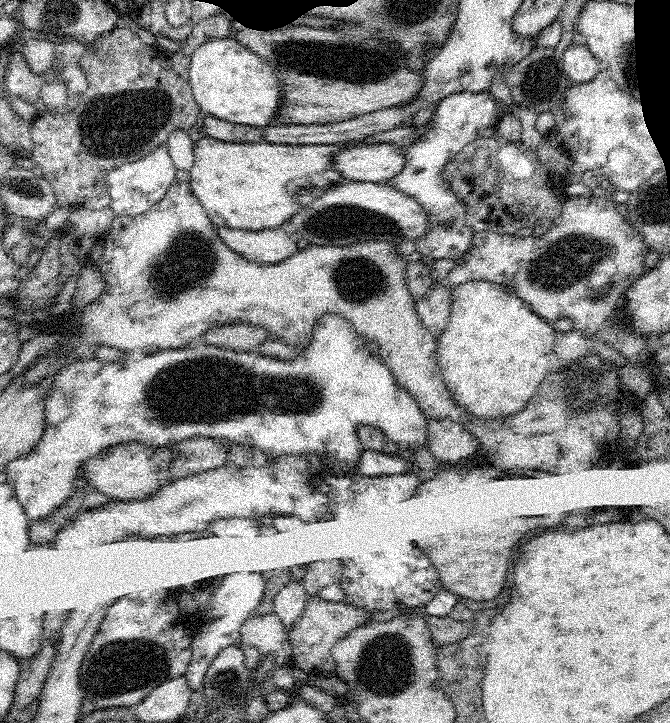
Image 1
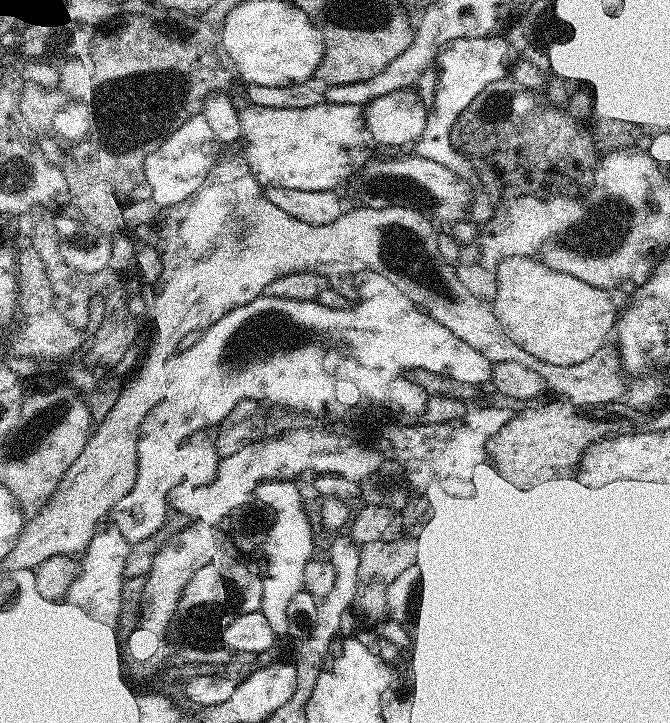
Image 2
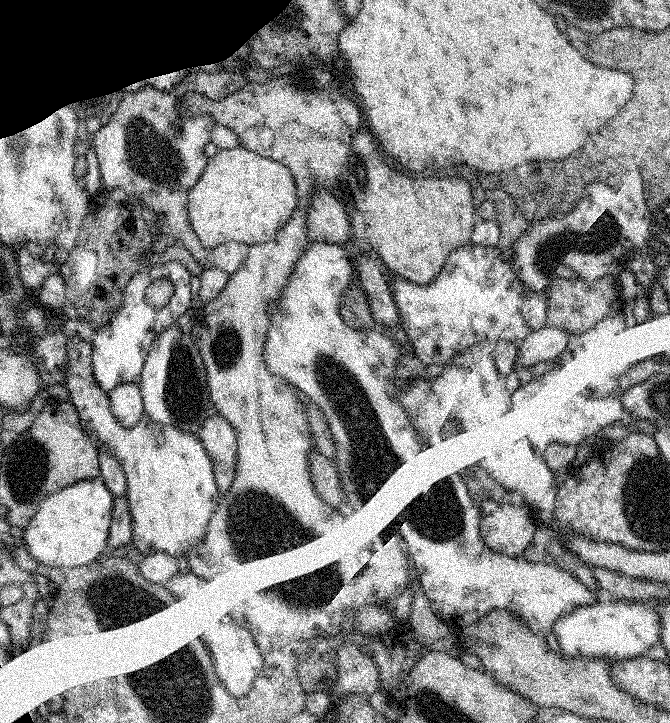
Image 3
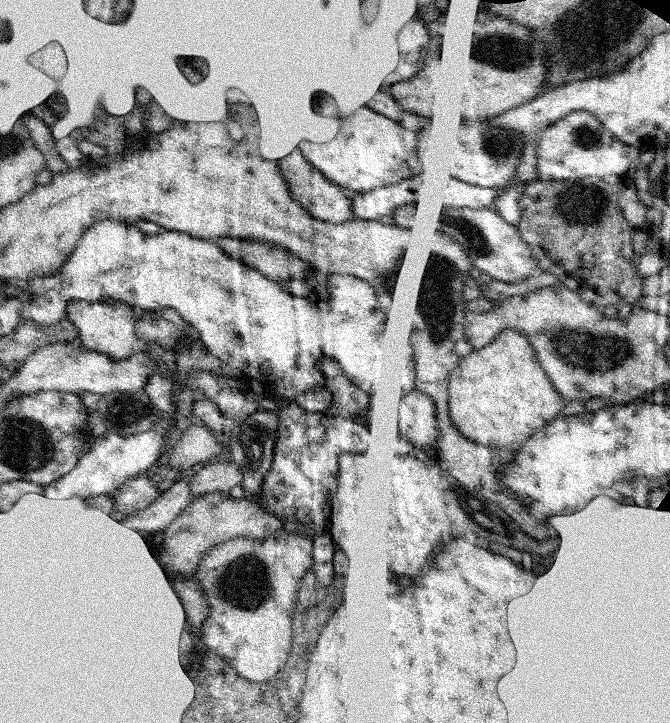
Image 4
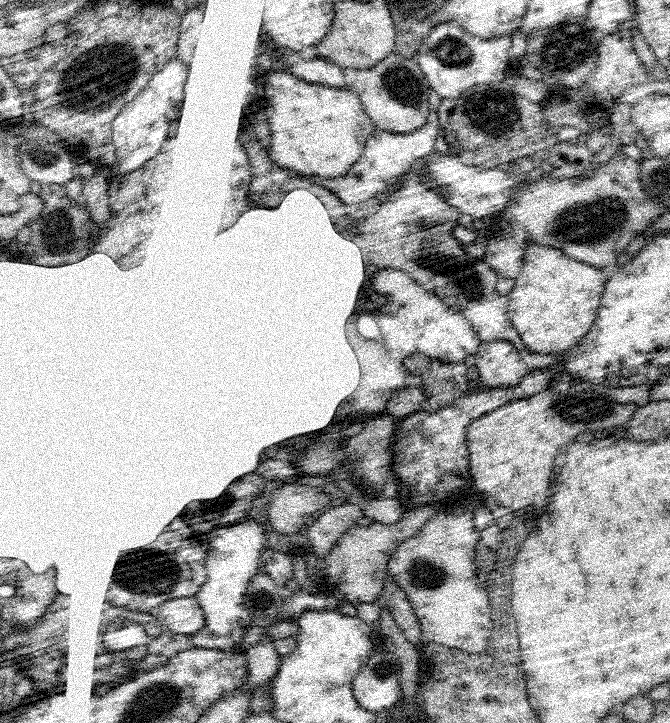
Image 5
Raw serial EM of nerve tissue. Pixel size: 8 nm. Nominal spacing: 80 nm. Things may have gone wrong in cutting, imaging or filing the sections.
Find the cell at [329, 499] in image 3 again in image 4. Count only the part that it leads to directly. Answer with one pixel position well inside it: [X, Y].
[272, 262]

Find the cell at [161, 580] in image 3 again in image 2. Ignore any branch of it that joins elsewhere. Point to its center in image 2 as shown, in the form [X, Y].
[220, 113]

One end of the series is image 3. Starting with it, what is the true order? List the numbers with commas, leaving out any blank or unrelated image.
3, 1, 2, 4, 5

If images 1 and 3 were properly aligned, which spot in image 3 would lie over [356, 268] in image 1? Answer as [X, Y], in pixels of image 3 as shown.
[218, 346]

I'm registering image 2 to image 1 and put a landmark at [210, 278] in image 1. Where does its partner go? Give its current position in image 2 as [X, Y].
[267, 236]

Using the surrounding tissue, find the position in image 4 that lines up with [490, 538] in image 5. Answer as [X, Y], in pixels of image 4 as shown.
[321, 578]

